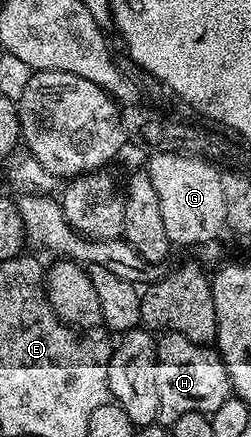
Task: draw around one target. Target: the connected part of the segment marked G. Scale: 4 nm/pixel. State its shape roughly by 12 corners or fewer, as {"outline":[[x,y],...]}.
{"outline":[[159,151],[148,170],[171,244],[226,227],[222,171]]}

